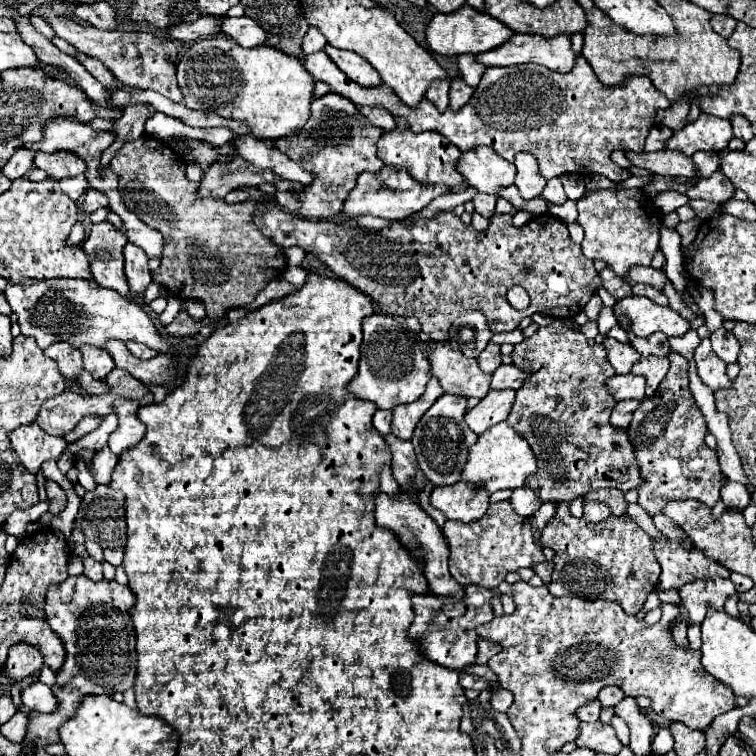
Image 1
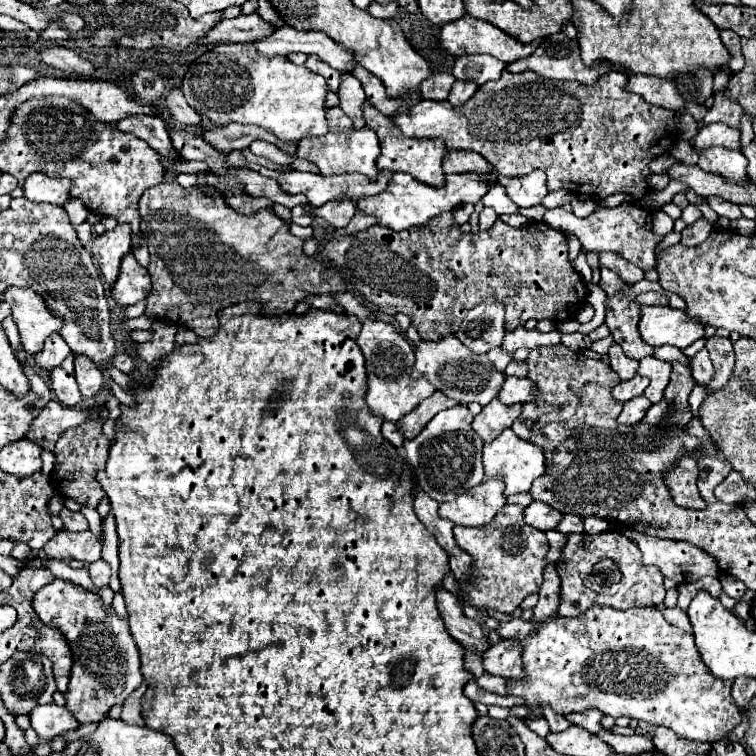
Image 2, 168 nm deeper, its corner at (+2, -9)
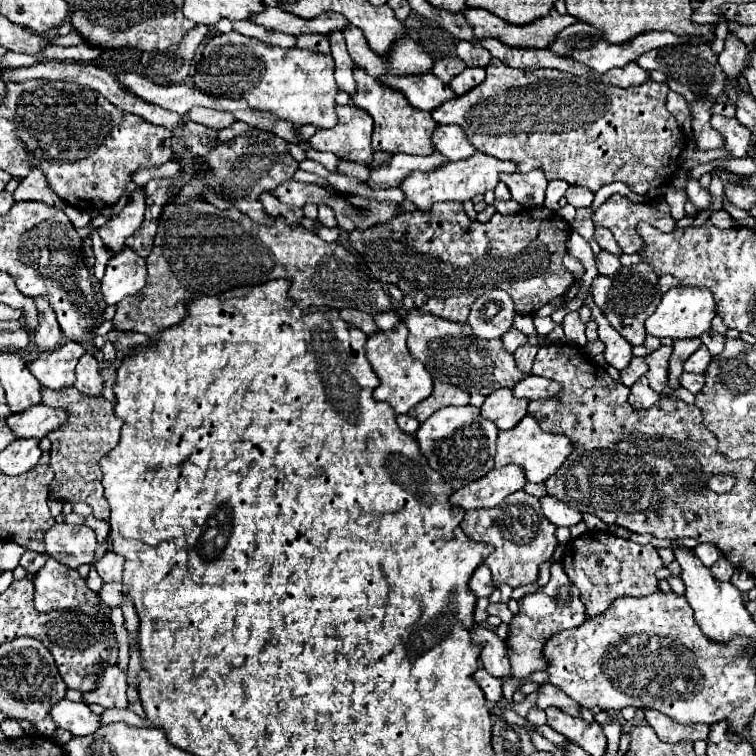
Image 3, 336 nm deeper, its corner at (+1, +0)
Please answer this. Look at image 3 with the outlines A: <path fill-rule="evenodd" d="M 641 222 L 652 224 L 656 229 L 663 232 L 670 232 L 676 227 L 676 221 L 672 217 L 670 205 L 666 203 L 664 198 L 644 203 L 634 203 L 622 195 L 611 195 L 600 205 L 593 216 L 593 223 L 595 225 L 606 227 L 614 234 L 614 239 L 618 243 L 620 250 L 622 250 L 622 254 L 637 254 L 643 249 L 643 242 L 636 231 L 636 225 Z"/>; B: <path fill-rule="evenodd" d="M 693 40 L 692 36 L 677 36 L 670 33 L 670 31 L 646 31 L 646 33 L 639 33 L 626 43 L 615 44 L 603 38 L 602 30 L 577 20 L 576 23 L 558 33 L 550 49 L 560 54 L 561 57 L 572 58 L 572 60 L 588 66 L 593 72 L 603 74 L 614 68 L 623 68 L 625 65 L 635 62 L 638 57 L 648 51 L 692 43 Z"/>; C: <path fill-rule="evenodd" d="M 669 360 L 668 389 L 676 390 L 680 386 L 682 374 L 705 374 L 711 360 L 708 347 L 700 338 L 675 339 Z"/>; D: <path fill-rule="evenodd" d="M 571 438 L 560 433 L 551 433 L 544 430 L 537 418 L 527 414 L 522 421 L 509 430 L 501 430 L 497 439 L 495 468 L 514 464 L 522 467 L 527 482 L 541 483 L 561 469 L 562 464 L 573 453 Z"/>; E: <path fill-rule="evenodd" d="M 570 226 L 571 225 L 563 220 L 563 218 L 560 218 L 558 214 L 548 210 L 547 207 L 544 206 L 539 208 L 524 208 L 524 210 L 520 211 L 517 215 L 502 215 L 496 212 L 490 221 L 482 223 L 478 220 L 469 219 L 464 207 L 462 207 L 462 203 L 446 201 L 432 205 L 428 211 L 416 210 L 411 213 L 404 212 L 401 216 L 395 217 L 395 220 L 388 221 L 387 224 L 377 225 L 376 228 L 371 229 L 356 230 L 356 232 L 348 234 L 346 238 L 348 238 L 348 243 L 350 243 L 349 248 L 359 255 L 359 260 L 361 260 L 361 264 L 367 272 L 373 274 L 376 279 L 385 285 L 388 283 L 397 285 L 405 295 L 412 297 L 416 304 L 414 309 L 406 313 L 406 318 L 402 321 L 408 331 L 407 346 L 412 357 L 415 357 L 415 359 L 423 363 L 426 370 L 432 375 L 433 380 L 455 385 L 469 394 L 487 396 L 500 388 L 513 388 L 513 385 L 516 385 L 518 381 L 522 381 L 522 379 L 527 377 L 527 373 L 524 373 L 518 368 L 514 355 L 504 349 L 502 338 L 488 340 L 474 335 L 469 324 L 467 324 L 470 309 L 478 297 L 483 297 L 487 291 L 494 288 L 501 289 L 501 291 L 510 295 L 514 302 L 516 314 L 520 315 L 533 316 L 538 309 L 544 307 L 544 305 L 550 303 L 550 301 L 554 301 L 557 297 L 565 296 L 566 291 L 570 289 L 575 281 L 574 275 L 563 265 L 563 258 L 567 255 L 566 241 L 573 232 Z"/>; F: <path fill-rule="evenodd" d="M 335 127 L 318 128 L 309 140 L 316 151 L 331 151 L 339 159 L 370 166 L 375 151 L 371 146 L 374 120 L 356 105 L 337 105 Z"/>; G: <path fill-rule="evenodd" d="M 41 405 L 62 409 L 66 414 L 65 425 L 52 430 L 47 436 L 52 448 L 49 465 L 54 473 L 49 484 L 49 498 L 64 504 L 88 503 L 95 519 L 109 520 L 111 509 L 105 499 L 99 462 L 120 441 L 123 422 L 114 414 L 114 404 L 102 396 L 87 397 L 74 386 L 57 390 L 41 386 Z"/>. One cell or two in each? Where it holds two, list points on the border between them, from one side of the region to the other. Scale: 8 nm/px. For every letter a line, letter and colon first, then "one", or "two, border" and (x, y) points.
A: one
B: one
C: two, border (703, 344), (683, 363), (684, 372)
D: one
E: two, border (416, 305), (423, 312), (466, 323)
F: one
G: one

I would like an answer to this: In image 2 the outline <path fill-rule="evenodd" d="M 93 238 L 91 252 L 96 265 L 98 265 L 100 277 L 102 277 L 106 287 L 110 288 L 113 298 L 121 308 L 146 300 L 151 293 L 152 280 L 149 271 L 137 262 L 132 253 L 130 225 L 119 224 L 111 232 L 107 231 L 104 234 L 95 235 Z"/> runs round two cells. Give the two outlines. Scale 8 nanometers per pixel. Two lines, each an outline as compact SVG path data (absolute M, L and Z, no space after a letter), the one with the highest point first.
M119 224L104 234L95 235L91 246L92 257L106 287L115 284L125 254L132 251L130 225Z
M132 251L125 254L120 264L117 281L110 286L113 298L121 308L124 308L141 300L146 300L151 289L152 280L149 271L137 262Z

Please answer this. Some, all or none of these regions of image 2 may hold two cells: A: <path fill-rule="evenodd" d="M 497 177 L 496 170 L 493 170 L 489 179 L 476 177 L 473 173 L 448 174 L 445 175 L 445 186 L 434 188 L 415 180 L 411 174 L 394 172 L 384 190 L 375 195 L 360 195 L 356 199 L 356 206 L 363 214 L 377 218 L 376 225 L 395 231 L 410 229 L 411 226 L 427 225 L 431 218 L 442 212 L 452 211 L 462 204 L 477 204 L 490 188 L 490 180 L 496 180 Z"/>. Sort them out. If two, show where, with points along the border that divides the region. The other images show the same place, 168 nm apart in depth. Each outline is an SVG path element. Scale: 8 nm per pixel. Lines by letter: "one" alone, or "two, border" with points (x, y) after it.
A: one

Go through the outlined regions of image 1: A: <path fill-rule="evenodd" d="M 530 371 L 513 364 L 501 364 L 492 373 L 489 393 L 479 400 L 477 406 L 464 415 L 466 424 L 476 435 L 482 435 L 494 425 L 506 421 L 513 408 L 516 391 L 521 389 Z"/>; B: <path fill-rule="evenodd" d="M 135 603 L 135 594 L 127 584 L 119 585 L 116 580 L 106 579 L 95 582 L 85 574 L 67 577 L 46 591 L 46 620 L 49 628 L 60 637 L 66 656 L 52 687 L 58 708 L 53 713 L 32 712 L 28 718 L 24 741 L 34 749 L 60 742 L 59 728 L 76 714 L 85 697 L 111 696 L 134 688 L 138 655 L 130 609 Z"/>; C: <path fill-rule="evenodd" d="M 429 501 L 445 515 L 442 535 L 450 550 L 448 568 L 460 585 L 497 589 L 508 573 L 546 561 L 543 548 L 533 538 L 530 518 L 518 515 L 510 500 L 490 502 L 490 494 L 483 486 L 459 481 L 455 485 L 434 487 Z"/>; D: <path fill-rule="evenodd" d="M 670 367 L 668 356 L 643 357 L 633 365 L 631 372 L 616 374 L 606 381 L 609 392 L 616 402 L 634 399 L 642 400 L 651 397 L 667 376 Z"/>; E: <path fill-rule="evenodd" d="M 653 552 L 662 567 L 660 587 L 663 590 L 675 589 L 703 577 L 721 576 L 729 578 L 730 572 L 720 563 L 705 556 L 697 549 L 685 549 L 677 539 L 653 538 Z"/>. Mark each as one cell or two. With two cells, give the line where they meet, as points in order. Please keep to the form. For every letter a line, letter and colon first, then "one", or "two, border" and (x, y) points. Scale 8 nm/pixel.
A: two, border (490, 389), (512, 388), (515, 392)
B: one
C: two, border (490, 502), (486, 511), (476, 520), (471, 522), (455, 519), (446, 520)
D: two, border (630, 372), (640, 374), (645, 379), (643, 391), (646, 396)
E: one

